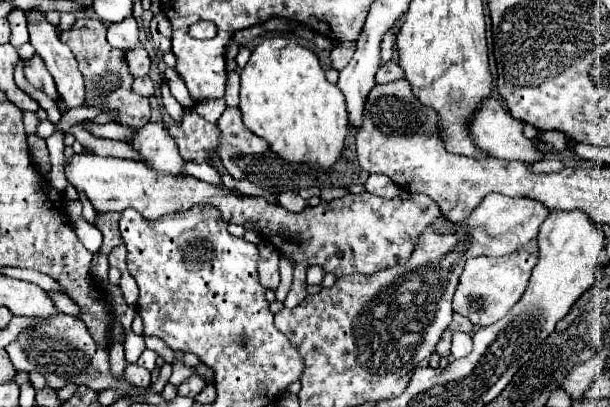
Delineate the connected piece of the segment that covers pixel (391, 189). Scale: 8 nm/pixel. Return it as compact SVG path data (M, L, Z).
M370 175L368 181L366 181L366 191L372 193L372 195L378 195L378 197L398 197L400 195L400 187L396 187L396 183L384 175Z

